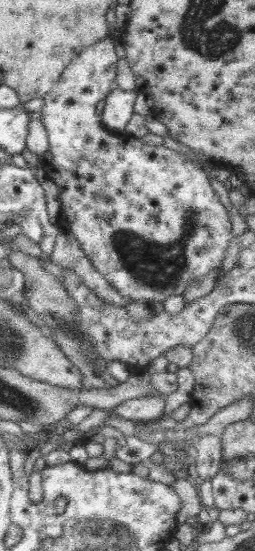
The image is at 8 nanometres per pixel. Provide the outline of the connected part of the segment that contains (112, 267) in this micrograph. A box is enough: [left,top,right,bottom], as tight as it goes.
[40,34,233,304]

